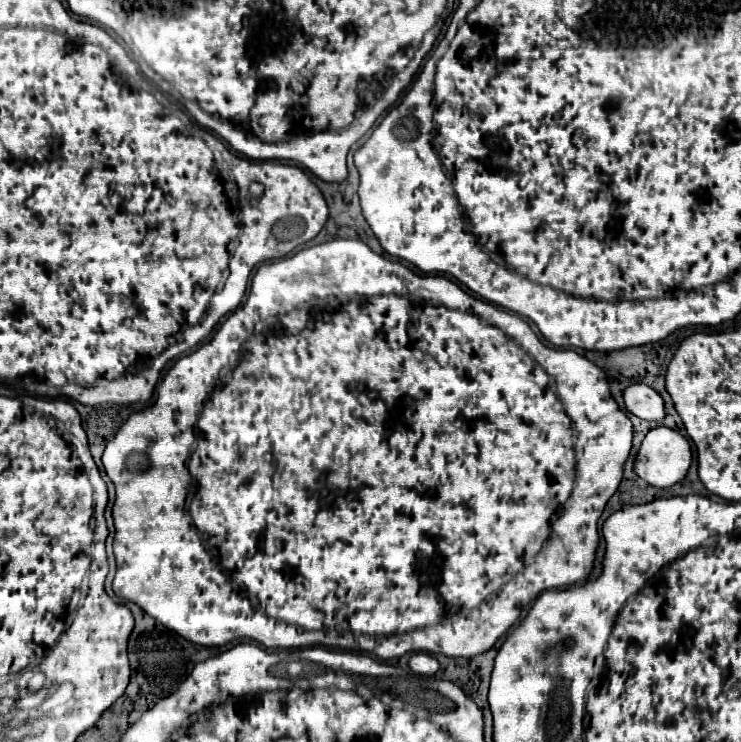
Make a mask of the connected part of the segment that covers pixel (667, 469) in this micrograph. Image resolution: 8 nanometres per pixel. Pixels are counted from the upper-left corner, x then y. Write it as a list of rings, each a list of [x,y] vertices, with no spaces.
[[[660,425],[660,427],[654,427],[648,431],[648,435],[640,447],[634,471],[638,473],[638,477],[642,477],[652,487],[666,489],[666,487],[672,487],[686,477],[690,463],[692,463],[692,449],[690,449],[688,439],[676,431]]]

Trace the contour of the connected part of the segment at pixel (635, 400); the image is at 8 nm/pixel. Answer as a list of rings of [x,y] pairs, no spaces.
[[[632,385],[624,391],[626,409],[644,421],[664,419],[664,399],[648,385]]]

